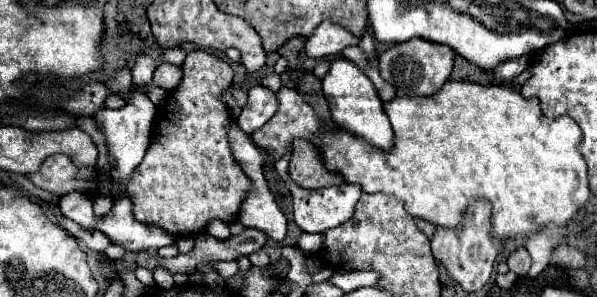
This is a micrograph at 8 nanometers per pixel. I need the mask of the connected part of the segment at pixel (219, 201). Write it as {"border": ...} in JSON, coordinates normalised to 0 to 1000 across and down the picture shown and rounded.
{"border":[[[340,165],[313,178],[303,232],[307,266],[300,293],[283,313],[280,367],[270,354],[263,374],[260,455],[246,502],[246,529],[209,623],[183,582],[169,582],[166,609],[159,596],[139,603],[112,522],[85,522],[85,542],[72,542],[62,582],[42,596],[95,663],[122,643],[149,663],[216,663],[229,744],[260,758],[293,805],[327,798],[360,737],[380,758],[394,751],[400,737],[404,684],[424,636],[424,609],[394,542],[380,455],[390,401],[387,367],[374,347],[370,320],[390,279],[390,232],[377,199]]]}

